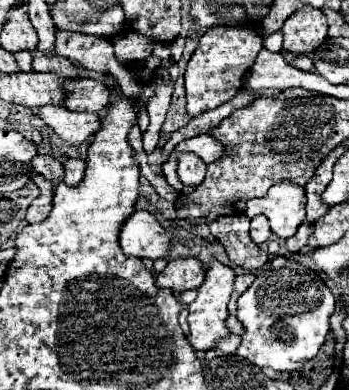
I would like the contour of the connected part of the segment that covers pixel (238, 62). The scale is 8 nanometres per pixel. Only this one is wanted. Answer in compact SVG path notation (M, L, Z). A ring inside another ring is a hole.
M211 27L199 41L187 71L185 71L185 93L187 93L187 113L197 117L209 109L215 109L243 87L243 77L247 69L253 65L259 49L263 47L263 39L255 29L249 27Z

